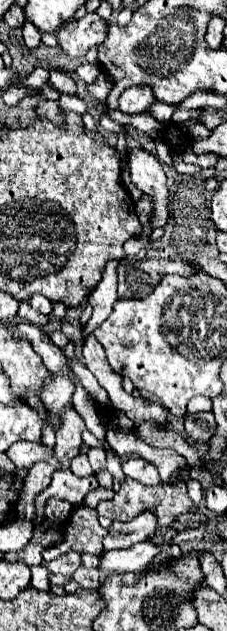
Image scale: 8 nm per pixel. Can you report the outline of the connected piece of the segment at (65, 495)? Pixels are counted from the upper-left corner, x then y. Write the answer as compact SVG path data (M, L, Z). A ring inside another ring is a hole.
M59 469L53 473L51 477L51 483L45 491L41 491L35 499L35 511L39 517L43 517L43 505L47 499L61 499L61 501L69 501L71 505L81 505L83 503L83 497L97 487L97 481L95 477L75 477L69 469Z

